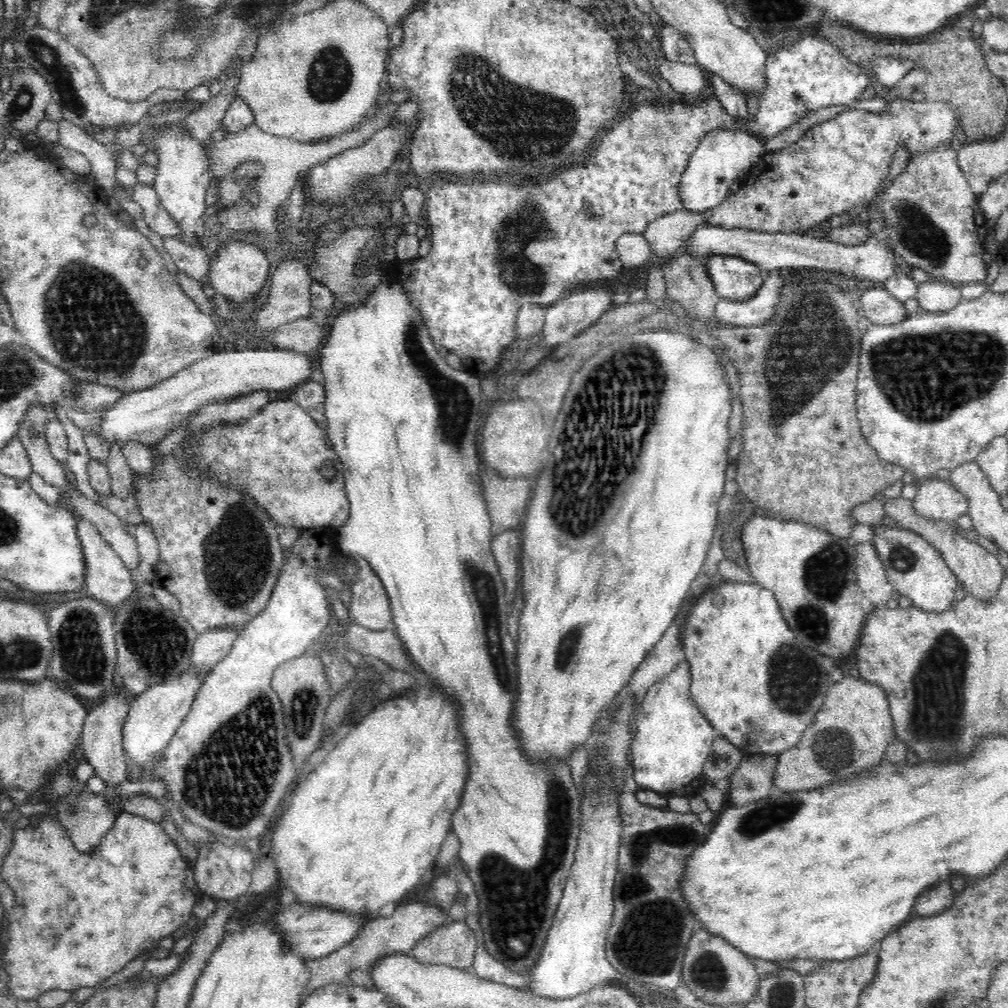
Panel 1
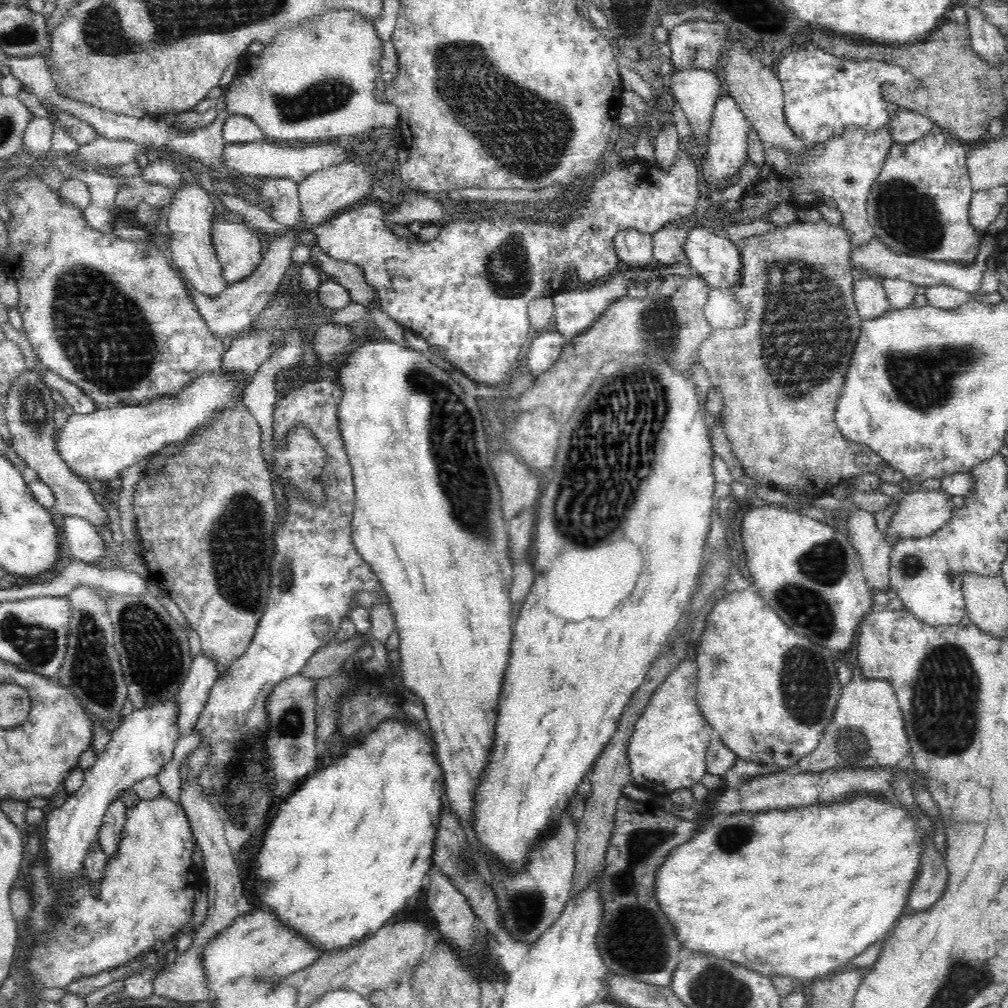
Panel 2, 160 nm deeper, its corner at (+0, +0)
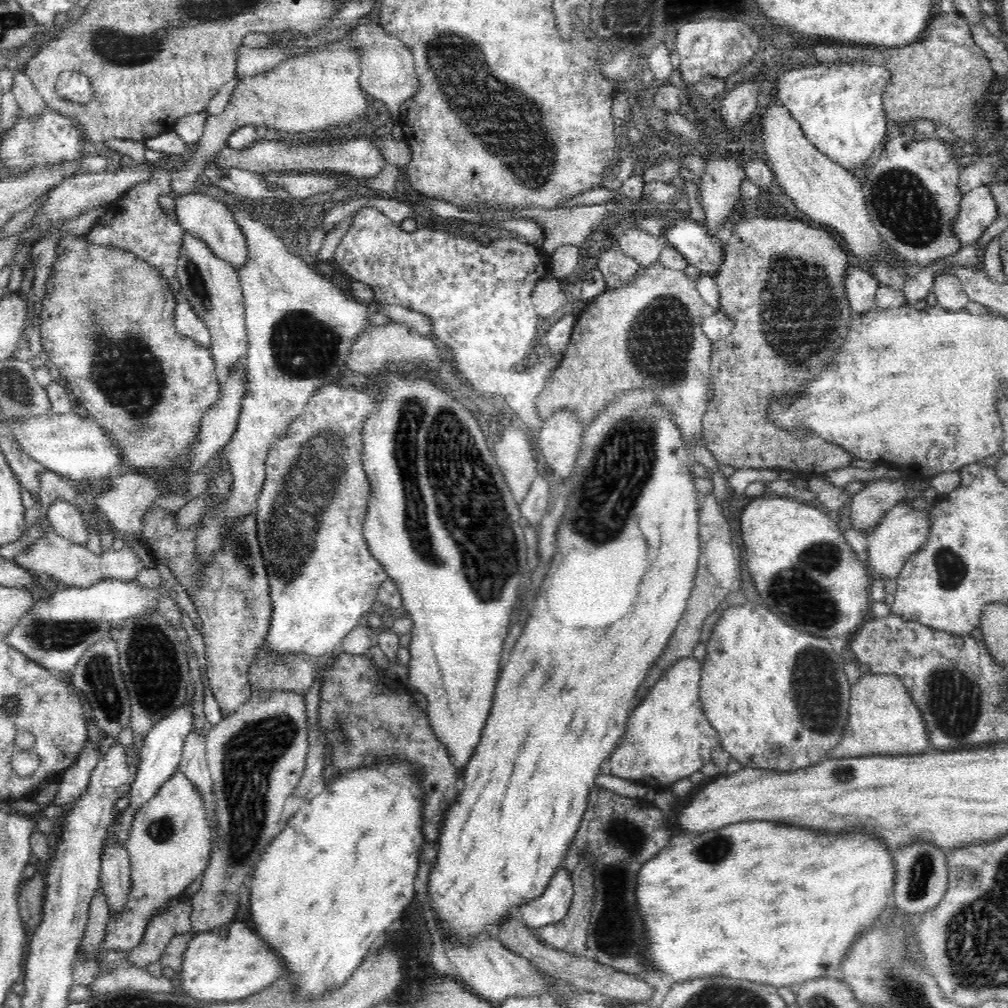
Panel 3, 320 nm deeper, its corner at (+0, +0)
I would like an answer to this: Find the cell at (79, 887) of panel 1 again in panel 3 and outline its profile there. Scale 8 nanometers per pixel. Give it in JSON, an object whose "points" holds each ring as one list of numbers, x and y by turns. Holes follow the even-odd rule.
{"points":[[182,769,160,787,160,790,135,814,127,842,132,869,132,892,124,918,110,920,104,938,106,952,132,950,142,942,146,922,156,915,168,900,180,896,188,884,200,880,209,865,211,830,205,800,199,788]]}

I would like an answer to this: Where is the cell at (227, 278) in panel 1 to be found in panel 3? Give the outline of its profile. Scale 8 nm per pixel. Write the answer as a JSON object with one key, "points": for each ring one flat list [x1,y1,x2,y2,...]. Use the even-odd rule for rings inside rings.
{"points":[[196,189,193,192,182,194,174,198,175,209,173,214,182,229,204,241,216,257,229,261,229,264,240,269,244,265,248,255,246,238,239,224,235,222,235,216,222,201,210,198,206,193,201,194]]}

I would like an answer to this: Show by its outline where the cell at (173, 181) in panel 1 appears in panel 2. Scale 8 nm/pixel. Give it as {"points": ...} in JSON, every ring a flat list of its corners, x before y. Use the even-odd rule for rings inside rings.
{"points":[[198,184,180,186,176,190,172,210,168,216,168,228,172,230,169,243,171,260,177,266,176,270,180,276,186,278,192,289,209,298,218,299,228,290,230,283,223,276,223,270,217,260,218,255,212,242,214,211,214,204,204,188,200,188]]}

